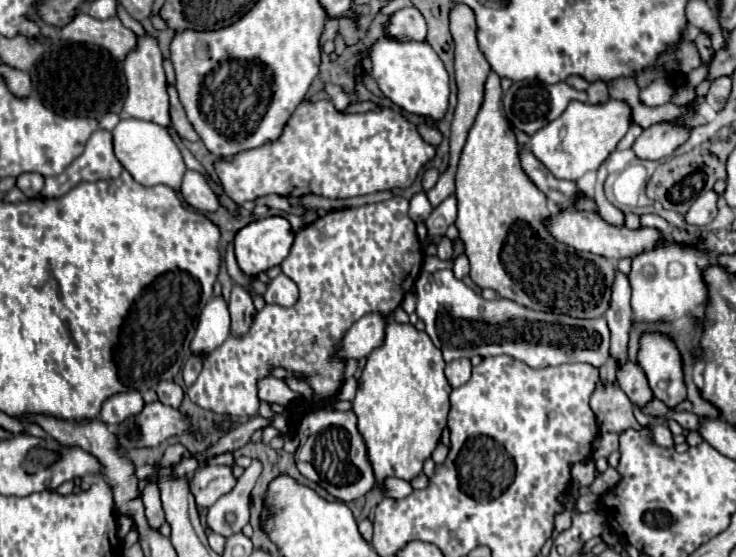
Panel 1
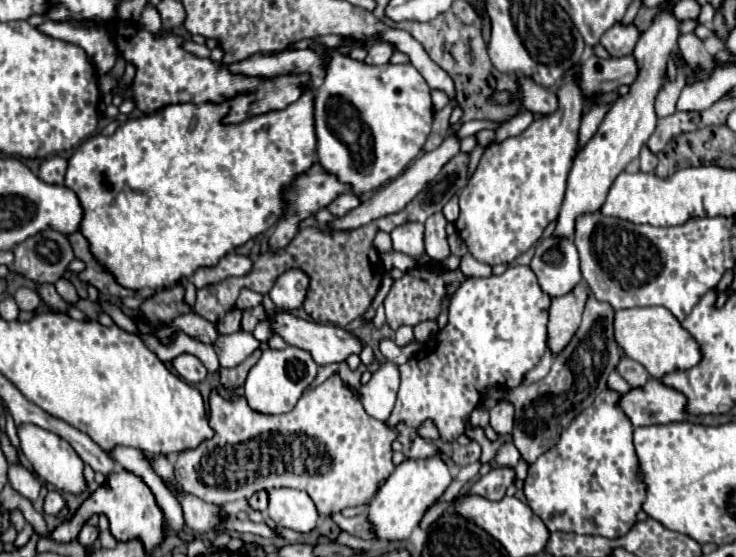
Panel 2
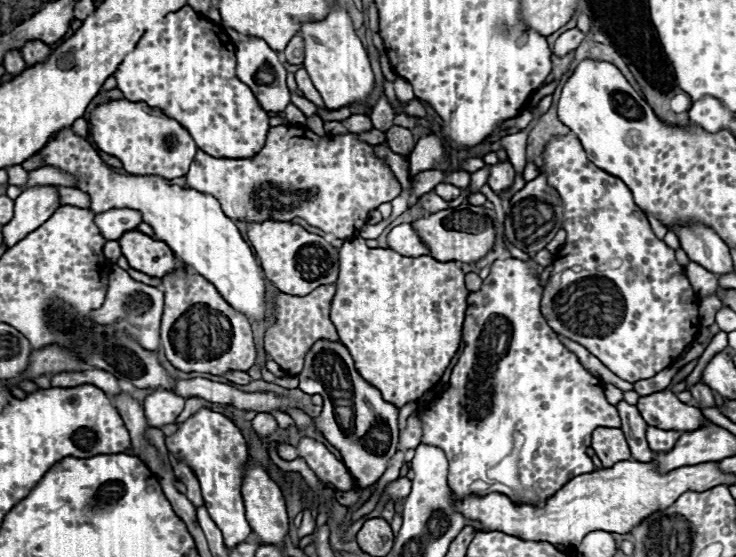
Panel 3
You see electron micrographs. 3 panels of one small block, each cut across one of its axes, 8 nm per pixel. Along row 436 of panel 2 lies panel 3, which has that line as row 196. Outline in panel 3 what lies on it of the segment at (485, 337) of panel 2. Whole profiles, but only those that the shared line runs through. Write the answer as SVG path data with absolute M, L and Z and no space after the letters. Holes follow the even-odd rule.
M438 184L438 186L434 188L434 192L436 192L440 198L448 200L448 202L460 196L460 188L456 188L456 186L452 186L452 184Z

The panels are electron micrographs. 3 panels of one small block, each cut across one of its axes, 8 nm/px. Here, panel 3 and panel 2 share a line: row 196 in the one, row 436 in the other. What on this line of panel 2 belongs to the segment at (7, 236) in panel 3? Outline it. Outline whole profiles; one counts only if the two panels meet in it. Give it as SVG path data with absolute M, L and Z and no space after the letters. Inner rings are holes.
M20 424L20 426L16 426L16 430L18 430L18 440L20 440L20 448L22 448L24 456L28 458L28 462L32 464L32 468L38 472L38 476L44 482L50 482L60 492L78 494L84 490L84 486L86 486L84 476L82 476L84 462L80 460L80 456L74 452L74 448L66 440L62 440L54 432L48 432L36 424Z

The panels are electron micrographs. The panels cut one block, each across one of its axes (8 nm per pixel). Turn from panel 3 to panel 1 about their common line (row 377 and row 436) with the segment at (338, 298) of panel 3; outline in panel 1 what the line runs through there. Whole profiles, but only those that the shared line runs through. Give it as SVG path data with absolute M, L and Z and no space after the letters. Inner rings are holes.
M398 322L386 326L384 344L368 356L352 410L358 418L358 430L366 444L376 486L382 492L386 490L386 478L394 476L412 482L420 476L424 462L440 444L452 392L444 376L444 366L442 352L432 344L426 332L418 332L412 324Z

